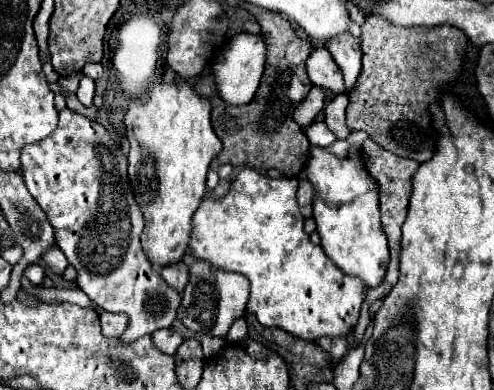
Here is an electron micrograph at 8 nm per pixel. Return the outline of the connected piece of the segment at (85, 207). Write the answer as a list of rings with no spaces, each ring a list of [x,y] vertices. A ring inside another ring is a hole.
[[[66,107],[59,112],[58,126],[48,137],[24,145],[20,161],[22,161],[20,171],[24,175],[30,195],[44,209],[50,225],[56,231],[56,245],[62,249],[68,263],[74,265],[78,271],[76,285],[104,311],[126,313],[130,317],[128,333],[124,333],[120,341],[132,343],[142,335],[154,333],[164,327],[172,327],[182,297],[176,289],[168,287],[168,283],[164,283],[164,293],[162,293],[162,277],[156,271],[156,267],[150,263],[150,259],[146,257],[140,245],[144,215],[132,195],[132,187],[128,179],[128,157],[114,143],[108,129]],[[102,195],[104,195],[104,215],[100,213]]]

